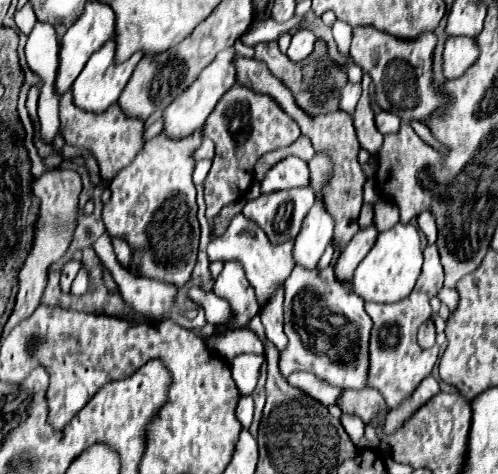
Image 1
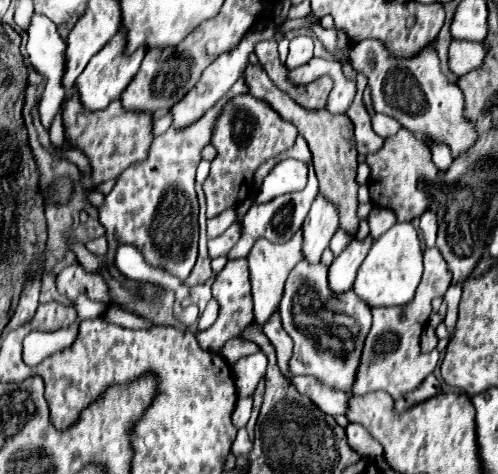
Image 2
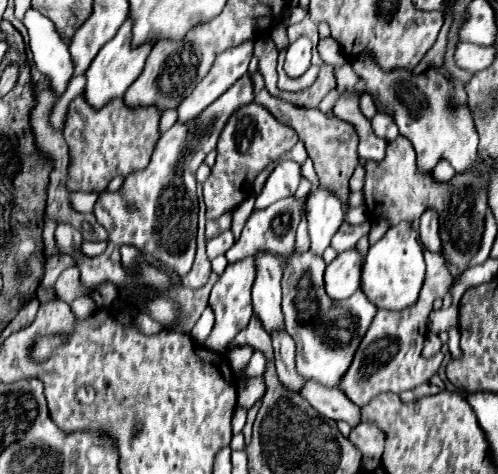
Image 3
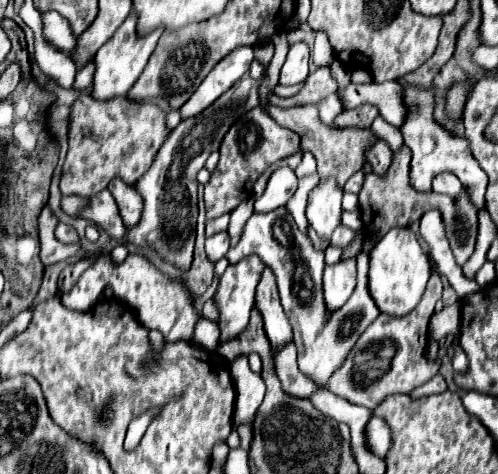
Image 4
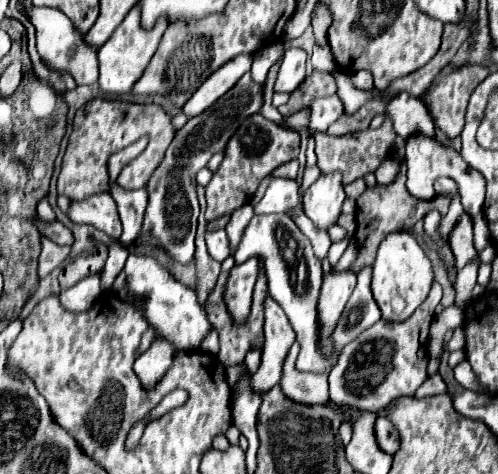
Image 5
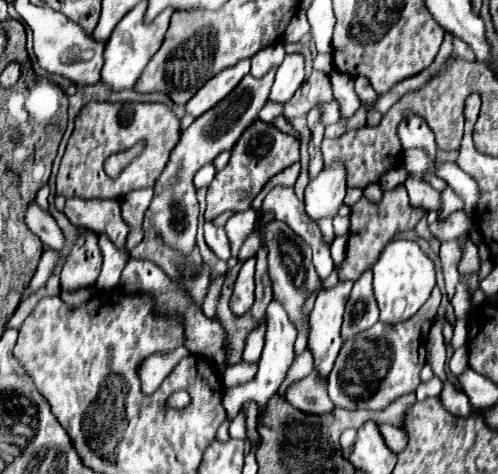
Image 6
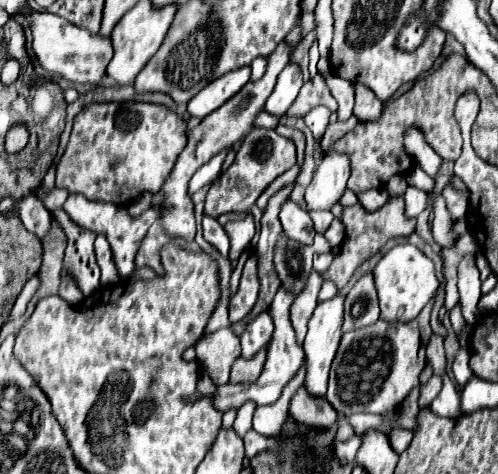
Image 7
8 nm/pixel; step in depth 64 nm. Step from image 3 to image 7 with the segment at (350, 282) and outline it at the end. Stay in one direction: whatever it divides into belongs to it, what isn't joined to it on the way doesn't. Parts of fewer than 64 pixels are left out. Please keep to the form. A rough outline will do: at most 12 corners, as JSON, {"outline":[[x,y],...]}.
{"outline":[[344,294],[318,302],[304,340],[306,388],[324,396]]}

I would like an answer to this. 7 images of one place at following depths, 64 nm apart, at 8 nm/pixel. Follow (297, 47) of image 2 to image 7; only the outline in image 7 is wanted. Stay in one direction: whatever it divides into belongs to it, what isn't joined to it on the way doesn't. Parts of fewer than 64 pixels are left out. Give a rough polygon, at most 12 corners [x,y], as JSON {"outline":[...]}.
{"outline":[[296,62],[278,74],[266,108],[284,116],[298,90],[302,70]]}

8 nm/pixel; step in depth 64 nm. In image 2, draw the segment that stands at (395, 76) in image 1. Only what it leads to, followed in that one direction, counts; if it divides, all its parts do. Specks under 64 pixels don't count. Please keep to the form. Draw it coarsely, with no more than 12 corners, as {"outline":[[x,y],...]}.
{"outline":[[364,38],[350,60],[376,112],[458,156],[476,130],[434,44],[410,58]]}

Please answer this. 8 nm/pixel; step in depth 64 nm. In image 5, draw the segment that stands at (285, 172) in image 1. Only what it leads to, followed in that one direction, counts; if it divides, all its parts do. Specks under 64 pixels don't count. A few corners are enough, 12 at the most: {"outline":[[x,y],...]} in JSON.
{"outline":[[274,176],[256,214],[286,212],[298,204],[298,182]]}

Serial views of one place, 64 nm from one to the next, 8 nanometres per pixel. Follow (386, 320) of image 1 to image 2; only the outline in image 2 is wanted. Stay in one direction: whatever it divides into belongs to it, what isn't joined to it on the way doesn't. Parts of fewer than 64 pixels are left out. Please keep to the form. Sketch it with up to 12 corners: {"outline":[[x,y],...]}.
{"outline":[[438,248],[410,304],[372,308],[352,394],[394,400],[434,372],[420,334],[450,286]]}

